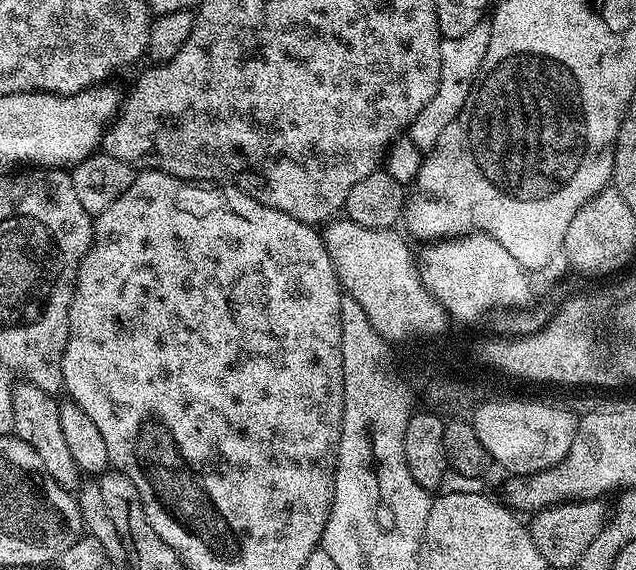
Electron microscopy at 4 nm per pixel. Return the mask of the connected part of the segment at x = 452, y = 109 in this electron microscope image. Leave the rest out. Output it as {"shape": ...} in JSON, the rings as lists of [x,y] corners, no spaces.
{"shape":[[[484,19],[477,23],[477,27],[471,28],[467,34],[461,35],[461,39],[449,39],[448,37],[440,40],[441,47],[441,79],[437,83],[437,95],[425,103],[425,111],[413,119],[409,136],[411,142],[418,149],[429,151],[441,139],[441,131],[453,123],[453,119],[465,107],[465,99],[469,99],[469,91],[477,71],[481,67],[481,59],[485,59],[485,51],[489,47],[489,35],[491,34],[490,20]]]}

